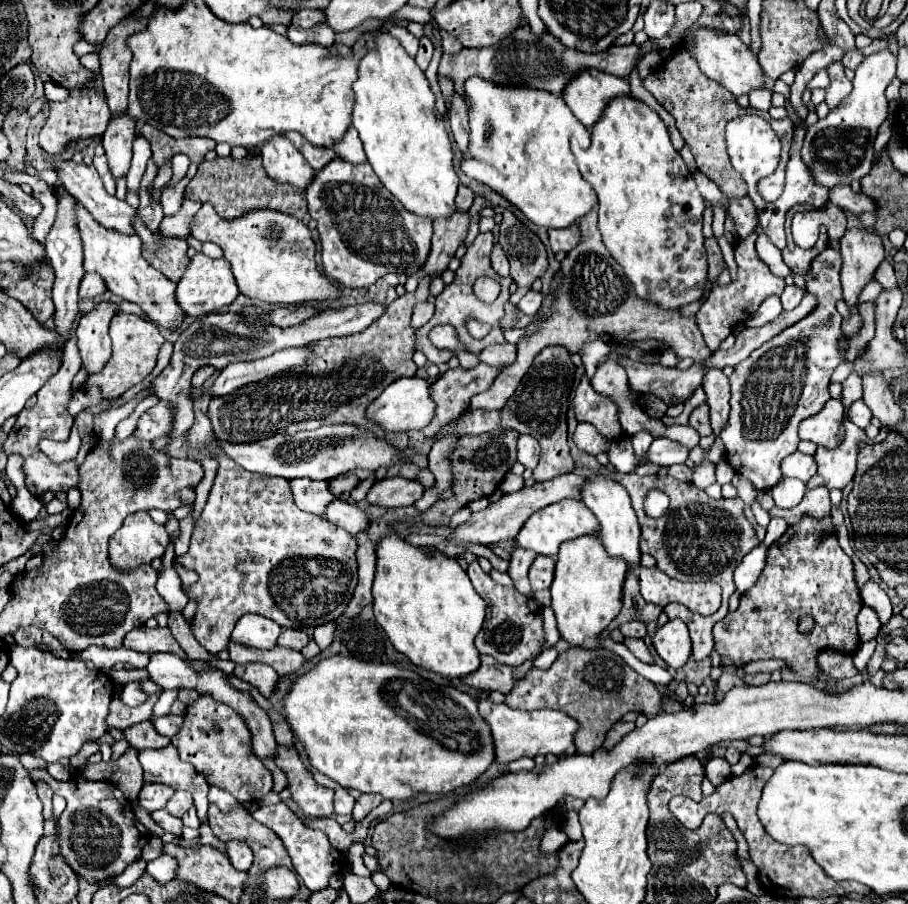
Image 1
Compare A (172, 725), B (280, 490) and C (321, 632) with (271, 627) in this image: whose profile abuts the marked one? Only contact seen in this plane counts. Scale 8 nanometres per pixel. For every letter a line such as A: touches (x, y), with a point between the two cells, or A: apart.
A: apart
B: touches (256, 614)
C: apart

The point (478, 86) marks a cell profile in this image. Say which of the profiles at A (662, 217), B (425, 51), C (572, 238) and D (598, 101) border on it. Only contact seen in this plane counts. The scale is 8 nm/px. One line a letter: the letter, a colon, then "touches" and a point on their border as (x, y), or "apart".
A: touches (583, 176)
B: apart
C: touches (562, 228)
D: touches (571, 111)

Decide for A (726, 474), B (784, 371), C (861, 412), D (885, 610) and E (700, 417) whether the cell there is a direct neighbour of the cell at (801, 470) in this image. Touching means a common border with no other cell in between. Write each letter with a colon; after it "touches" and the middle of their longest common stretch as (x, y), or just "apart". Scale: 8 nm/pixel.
A: apart
B: touches (783, 460)
C: apart
D: apart
E: apart

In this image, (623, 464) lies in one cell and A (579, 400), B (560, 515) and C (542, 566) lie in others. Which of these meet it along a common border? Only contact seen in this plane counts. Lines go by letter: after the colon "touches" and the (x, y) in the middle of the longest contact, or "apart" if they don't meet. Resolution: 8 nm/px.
A: touches (618, 437)
B: apart
C: apart

